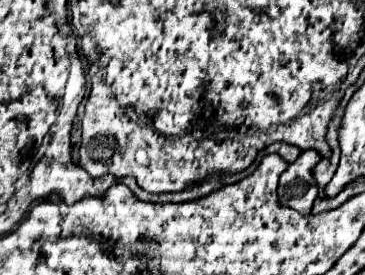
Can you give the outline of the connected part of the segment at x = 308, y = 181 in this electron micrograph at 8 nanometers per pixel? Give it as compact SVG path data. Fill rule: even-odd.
M308 149L302 151L302 155L294 163L290 163L290 167L280 175L280 185L278 185L280 203L304 215L310 213L312 203L318 195L318 185L312 169L320 159L322 155L316 149Z

